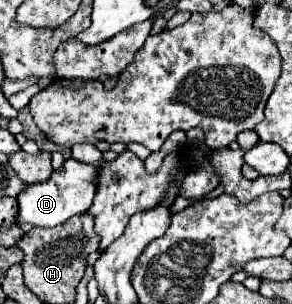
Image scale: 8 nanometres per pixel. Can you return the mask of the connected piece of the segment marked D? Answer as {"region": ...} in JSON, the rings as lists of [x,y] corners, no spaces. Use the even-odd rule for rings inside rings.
{"region":[[[67,159],[63,169],[53,171],[47,181],[27,185],[17,197],[17,203],[19,203],[17,223],[31,223],[35,227],[57,227],[69,217],[85,213],[95,195],[95,171],[97,171],[95,165]],[[69,181],[71,185],[65,185]]]}

